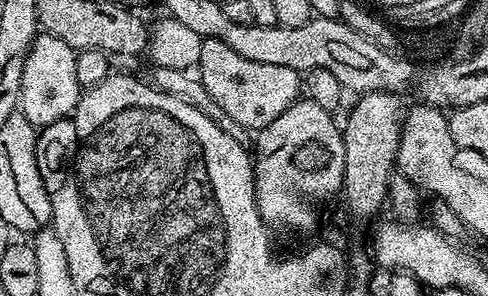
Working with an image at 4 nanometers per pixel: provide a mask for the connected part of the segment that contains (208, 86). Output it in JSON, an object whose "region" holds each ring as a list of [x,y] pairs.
{"region":[[[221,40],[202,41],[197,75],[202,80],[205,90],[233,122],[241,122],[248,130],[258,130],[269,126],[273,118],[285,114],[289,106],[293,106],[301,96],[301,73],[289,70],[289,66],[269,66],[266,62],[249,62],[249,58],[241,58],[237,50],[229,50],[229,46]]]}

